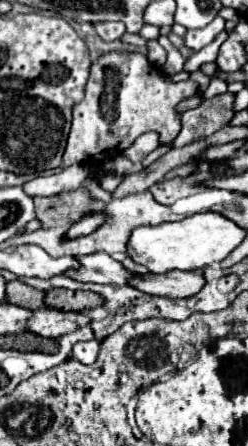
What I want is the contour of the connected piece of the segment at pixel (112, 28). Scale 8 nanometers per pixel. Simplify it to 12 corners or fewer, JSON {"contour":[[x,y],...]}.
{"contour":[[97,22],[103,40],[119,40],[125,34],[121,22]]}

